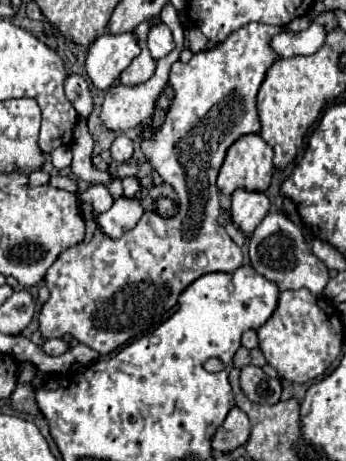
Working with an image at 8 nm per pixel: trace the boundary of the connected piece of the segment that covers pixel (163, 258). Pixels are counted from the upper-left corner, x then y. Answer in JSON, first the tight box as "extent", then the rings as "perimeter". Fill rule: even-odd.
{"extent":[38,23,284,355],"perimeter":[[[248,23],[248,25],[244,25],[242,29],[230,33],[230,37],[228,37],[224,43],[220,43],[218,47],[206,49],[206,51],[200,51],[200,53],[194,53],[188,63],[176,61],[176,63],[172,65],[172,69],[170,69],[170,83],[172,83],[172,87],[174,87],[174,99],[172,99],[172,103],[170,103],[170,109],[168,109],[166,115],[164,115],[164,123],[162,123],[160,129],[154,129],[150,123],[142,125],[142,143],[140,143],[140,145],[142,145],[142,151],[144,151],[148,163],[154,167],[154,171],[156,171],[168,185],[172,185],[174,191],[178,193],[178,199],[180,199],[180,203],[178,203],[178,215],[172,219],[172,217],[160,217],[158,213],[144,213],[142,219],[138,221],[138,225],[136,225],[134,229],[126,231],[126,233],[124,233],[120,239],[116,239],[116,241],[110,239],[110,237],[106,237],[104,233],[96,231],[96,235],[92,237],[90,243],[78,243],[76,247],[70,247],[70,249],[66,249],[66,251],[62,251],[60,257],[58,257],[58,261],[54,261],[54,265],[48,269],[48,273],[46,273],[46,277],[44,277],[46,287],[48,287],[48,291],[50,291],[50,299],[42,305],[42,311],[40,311],[40,315],[38,315],[38,323],[40,323],[38,331],[40,331],[40,335],[42,335],[44,339],[62,337],[64,333],[70,333],[78,343],[84,343],[84,345],[92,347],[92,349],[98,351],[100,355],[108,355],[108,353],[112,353],[114,349],[118,349],[120,345],[124,345],[124,343],[128,343],[128,341],[132,341],[132,339],[138,339],[138,337],[146,335],[150,329],[158,327],[158,325],[162,323],[162,317],[178,303],[178,295],[180,295],[192,281],[196,281],[198,277],[202,277],[202,275],[206,275],[206,273],[214,273],[214,271],[232,273],[234,269],[238,269],[238,267],[242,265],[242,251],[240,251],[240,247],[226,235],[224,227],[222,227],[220,221],[218,221],[218,219],[220,219],[220,203],[218,203],[216,175],[218,175],[220,165],[222,165],[222,161],[224,161],[224,157],[226,157],[226,149],[228,149],[238,137],[260,131],[260,119],[258,119],[258,111],[256,111],[256,95],[258,95],[258,89],[260,89],[260,85],[262,85],[264,77],[266,77],[268,67],[278,59],[278,55],[270,49],[270,39],[272,39],[272,35],[282,33],[282,31],[284,31],[282,27],[272,27],[272,25],[262,25],[262,23]]]}

